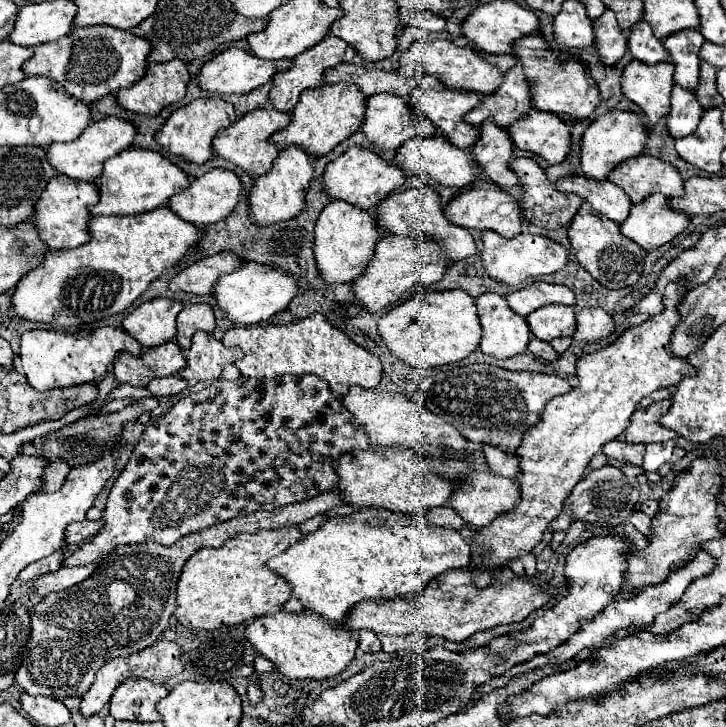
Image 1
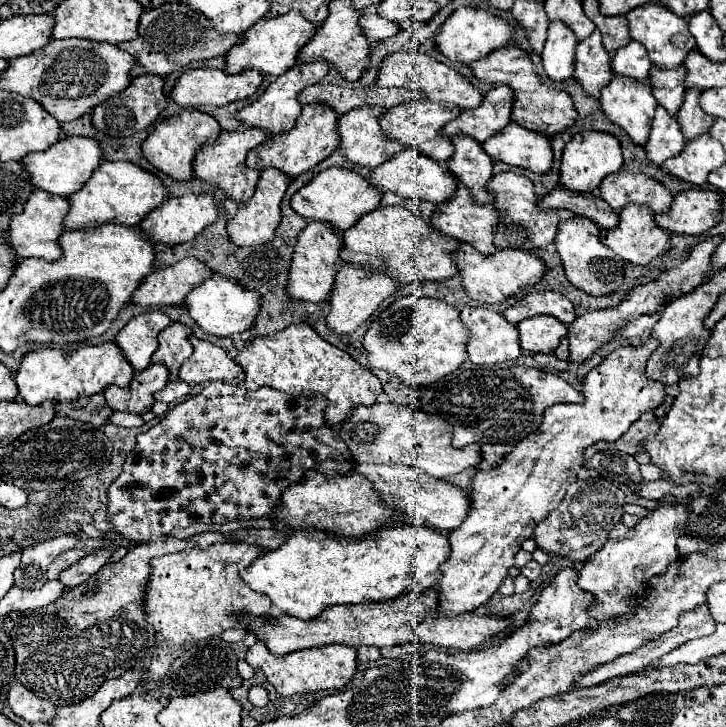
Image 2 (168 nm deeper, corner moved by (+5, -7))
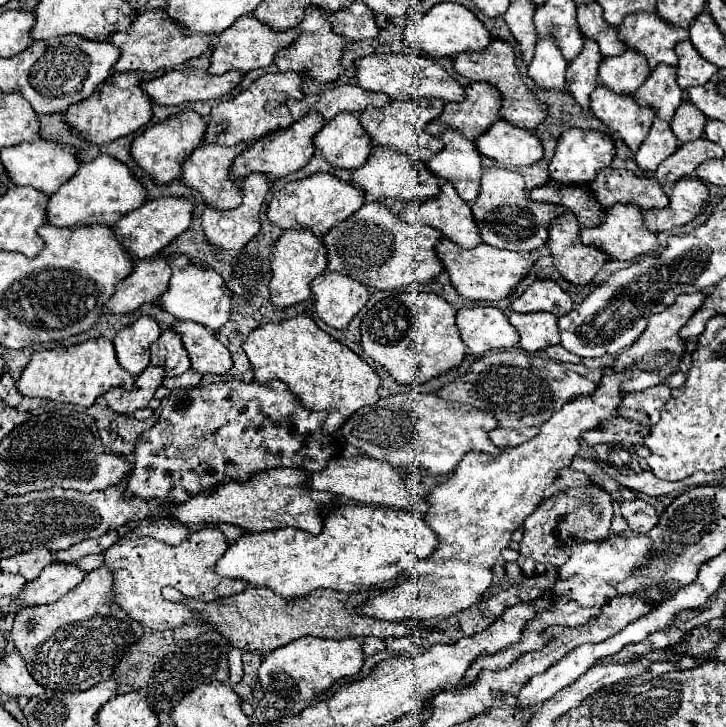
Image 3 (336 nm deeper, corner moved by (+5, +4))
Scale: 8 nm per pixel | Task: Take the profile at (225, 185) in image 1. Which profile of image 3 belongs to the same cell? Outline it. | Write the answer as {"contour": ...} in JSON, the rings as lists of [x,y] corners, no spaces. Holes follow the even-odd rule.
{"contour":[[[159,197],[153,201],[147,201],[143,207],[127,213],[117,225],[113,225],[115,235],[123,245],[139,259],[151,257],[159,253],[165,245],[169,245],[175,237],[179,237],[191,223],[195,211],[195,199],[193,197]]]}

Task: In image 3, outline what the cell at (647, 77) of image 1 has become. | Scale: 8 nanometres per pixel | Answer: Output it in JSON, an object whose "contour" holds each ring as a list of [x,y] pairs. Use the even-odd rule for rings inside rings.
{"contour":[[[597,85],[597,89],[591,93],[591,109],[595,117],[621,135],[633,153],[647,137],[655,119],[653,107],[639,105],[633,95],[613,93],[605,85]]]}

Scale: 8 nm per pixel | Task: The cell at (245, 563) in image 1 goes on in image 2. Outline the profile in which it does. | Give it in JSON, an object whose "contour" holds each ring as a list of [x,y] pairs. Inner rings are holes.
{"contour":[[[217,542],[211,548],[189,548],[177,554],[157,556],[151,560],[149,582],[145,588],[143,610],[147,622],[173,644],[185,644],[191,640],[211,638],[227,628],[237,626],[237,614],[247,612],[261,616],[271,610],[271,600],[265,594],[257,594],[247,588],[239,578],[239,572],[247,568],[263,548]]]}

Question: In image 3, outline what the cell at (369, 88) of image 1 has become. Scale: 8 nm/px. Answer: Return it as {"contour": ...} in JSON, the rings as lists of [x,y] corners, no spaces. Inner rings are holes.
{"contour":[[[337,85],[333,89],[305,95],[301,101],[291,99],[287,101],[293,119],[303,117],[309,111],[317,111],[323,115],[325,121],[331,121],[341,111],[355,111],[361,113],[365,107],[383,107],[389,105],[389,97],[385,93],[371,93],[361,89],[359,85]]]}

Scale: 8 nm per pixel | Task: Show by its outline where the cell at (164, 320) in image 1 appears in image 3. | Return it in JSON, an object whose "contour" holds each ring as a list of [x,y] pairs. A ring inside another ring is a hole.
{"contour":[[[141,315],[135,323],[121,329],[115,339],[119,365],[137,377],[149,365],[149,345],[161,335],[161,327],[153,315]]]}

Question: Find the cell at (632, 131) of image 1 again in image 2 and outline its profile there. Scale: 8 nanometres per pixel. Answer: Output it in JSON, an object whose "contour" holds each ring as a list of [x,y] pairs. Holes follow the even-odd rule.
{"contour":[[[581,132],[565,144],[561,168],[559,168],[561,170],[559,184],[563,188],[575,190],[575,192],[593,192],[593,190],[597,190],[599,182],[607,174],[619,172],[621,166],[623,166],[621,144],[619,144],[619,140],[615,140],[615,136],[603,134],[603,132]]]}

